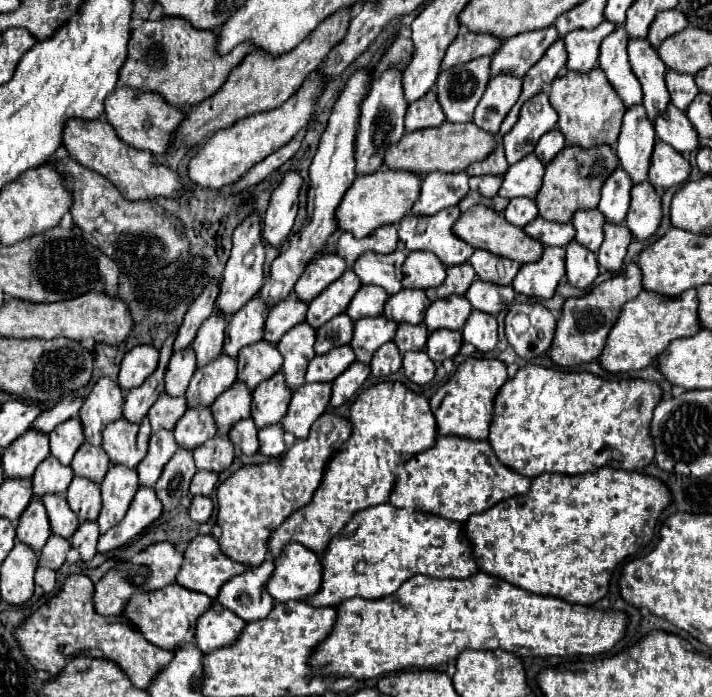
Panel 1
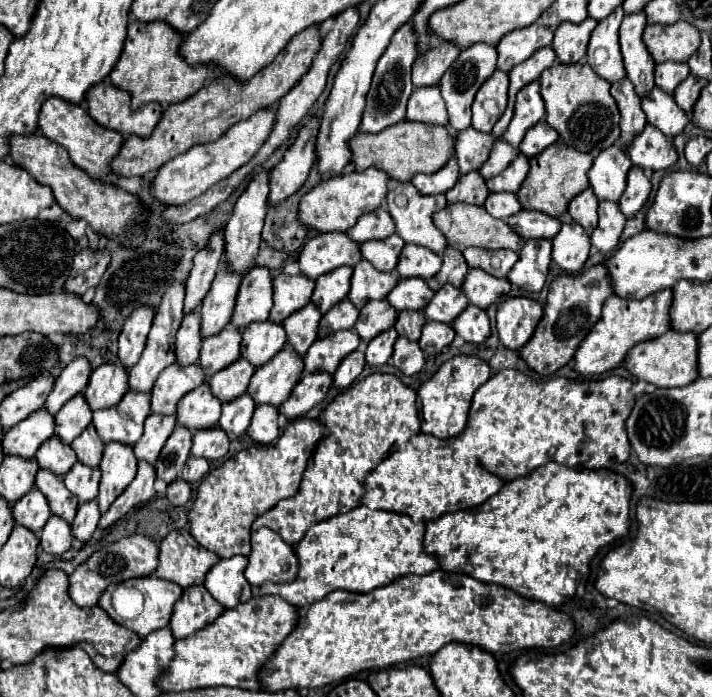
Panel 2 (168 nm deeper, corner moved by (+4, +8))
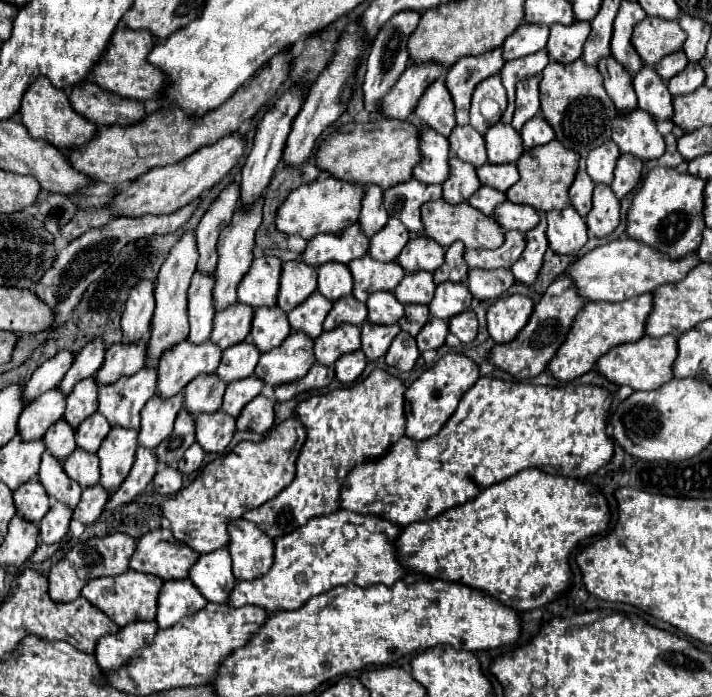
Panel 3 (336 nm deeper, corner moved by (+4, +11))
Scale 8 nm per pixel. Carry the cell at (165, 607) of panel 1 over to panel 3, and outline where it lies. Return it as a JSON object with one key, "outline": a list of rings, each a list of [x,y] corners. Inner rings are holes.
{"outline":[[[126,571],[116,577],[98,577],[94,581],[88,581],[88,585],[82,587],[82,597],[88,599],[94,607],[104,611],[116,625],[128,625],[132,621],[150,621],[156,617],[156,603],[158,593],[162,587],[162,579],[138,571]]]}

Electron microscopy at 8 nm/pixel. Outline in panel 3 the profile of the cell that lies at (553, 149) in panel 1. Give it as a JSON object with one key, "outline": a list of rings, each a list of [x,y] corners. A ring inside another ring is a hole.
{"outline":[[[538,113],[534,115],[520,131],[522,135],[522,141],[524,141],[524,149],[532,149],[532,147],[538,147],[538,145],[546,145],[548,141],[554,139],[554,131],[552,127],[548,125],[548,121]]]}

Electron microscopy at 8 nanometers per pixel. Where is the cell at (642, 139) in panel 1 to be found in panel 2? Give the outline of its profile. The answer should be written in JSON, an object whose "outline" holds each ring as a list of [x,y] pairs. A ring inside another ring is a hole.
{"outline":[[[620,80],[612,84],[612,96],[620,108],[620,146],[626,150],[630,146],[630,140],[646,128],[646,116],[640,108],[640,96],[634,92],[634,86],[630,80]]]}

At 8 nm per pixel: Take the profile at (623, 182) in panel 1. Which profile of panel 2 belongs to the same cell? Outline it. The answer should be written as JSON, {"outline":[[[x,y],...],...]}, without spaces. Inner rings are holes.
{"outline":[[[616,142],[610,148],[602,150],[590,168],[590,186],[598,200],[618,202],[626,190],[626,174],[630,172],[630,158]]]}

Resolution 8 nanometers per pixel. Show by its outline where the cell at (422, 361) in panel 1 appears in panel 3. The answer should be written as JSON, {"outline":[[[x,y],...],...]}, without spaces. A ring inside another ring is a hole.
{"outline":[[[400,331],[396,335],[396,339],[392,341],[388,353],[384,355],[386,363],[390,367],[396,367],[400,371],[410,371],[418,359],[418,347],[416,347],[416,341],[412,335],[408,335],[406,331]]]}

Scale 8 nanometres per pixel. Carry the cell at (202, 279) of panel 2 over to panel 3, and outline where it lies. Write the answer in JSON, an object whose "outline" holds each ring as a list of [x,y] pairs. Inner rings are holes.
{"outline":[[[230,183],[214,199],[214,203],[204,213],[200,225],[196,227],[198,253],[200,253],[198,269],[204,271],[204,273],[212,273],[212,269],[216,269],[216,261],[218,261],[218,251],[216,251],[218,235],[230,223],[232,213],[234,213],[234,209],[238,205],[238,199],[240,199],[240,185],[238,183]]]}

